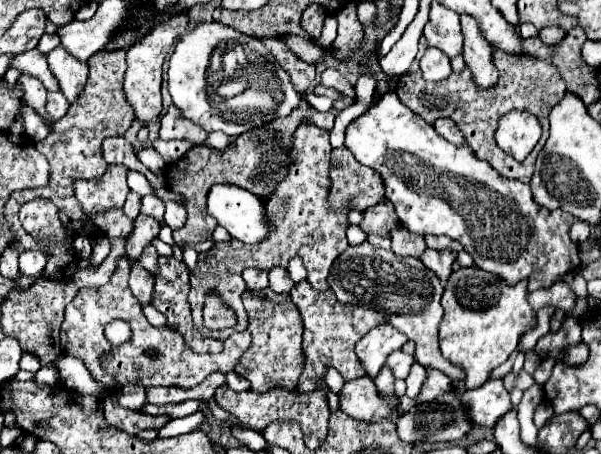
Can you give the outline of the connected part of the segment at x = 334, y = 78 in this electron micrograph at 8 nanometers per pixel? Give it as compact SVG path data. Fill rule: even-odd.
M325 69L323 75L321 75L321 83L327 85L327 87L333 87L337 91L341 91L343 95L347 95L351 101L357 101L357 93L355 93L355 87L335 69Z

